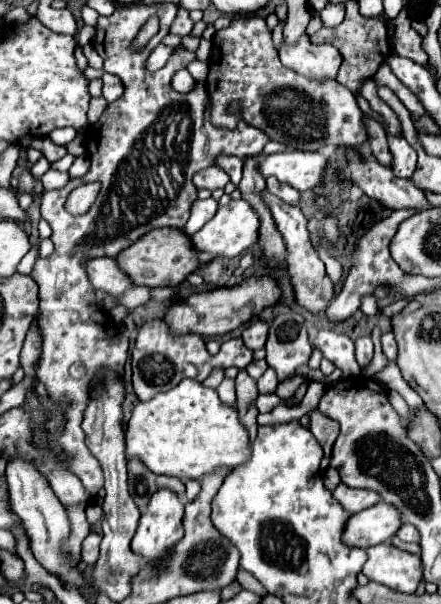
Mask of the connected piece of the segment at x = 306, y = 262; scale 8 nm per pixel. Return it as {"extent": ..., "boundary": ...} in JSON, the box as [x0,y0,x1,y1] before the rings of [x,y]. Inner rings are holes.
{"extent":[263,190,335,314],"boundary":[[[267,190],[263,192],[263,200],[269,204],[271,214],[277,222],[277,228],[283,234],[285,244],[287,244],[287,268],[289,268],[289,280],[291,280],[291,286],[293,286],[293,292],[295,292],[295,302],[311,314],[317,314],[317,312],[325,310],[335,296],[335,284],[327,276],[323,262],[319,260],[317,252],[313,250],[313,246],[309,242],[307,218],[303,216],[303,212],[297,206],[283,204],[283,200],[279,200],[277,196],[271,196]]]}

